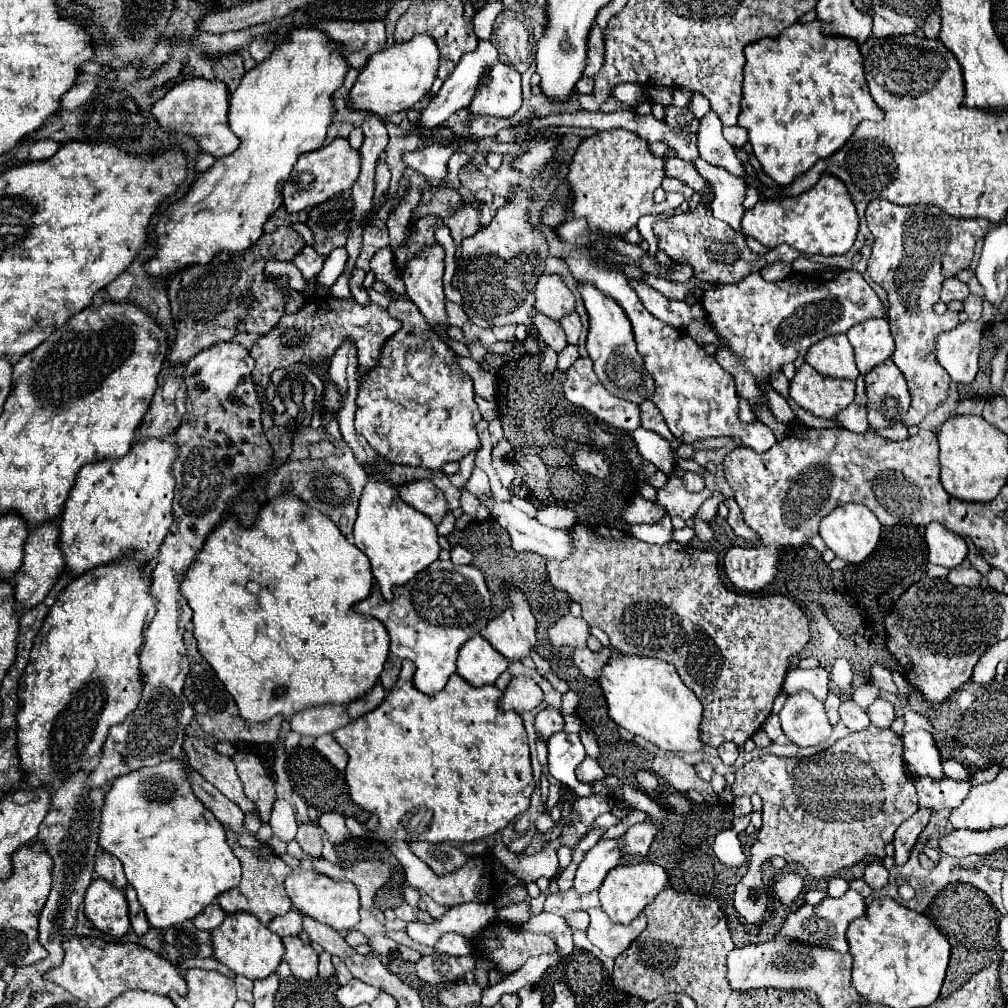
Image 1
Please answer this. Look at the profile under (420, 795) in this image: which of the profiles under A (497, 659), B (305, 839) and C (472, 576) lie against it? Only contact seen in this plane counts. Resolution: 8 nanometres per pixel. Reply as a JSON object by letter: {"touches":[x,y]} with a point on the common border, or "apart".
{"A":{"touches":[471,683]},"B":"apart","C":{"touches":[413,678]}}

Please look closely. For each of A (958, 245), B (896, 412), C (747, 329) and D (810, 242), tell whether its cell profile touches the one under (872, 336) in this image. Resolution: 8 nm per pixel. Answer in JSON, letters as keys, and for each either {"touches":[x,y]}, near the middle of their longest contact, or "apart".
{"A":{"touches":[892,336]},"B":{"touches":[877,365]},"C":{"touches":[862,321]},"D":"apart"}

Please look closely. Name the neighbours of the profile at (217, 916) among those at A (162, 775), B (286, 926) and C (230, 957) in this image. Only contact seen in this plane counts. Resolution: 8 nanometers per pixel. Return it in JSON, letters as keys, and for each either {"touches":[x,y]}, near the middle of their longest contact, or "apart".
{"A":{"touches":[203,909]},"B":"apart","C":{"touches":[220,925]}}

